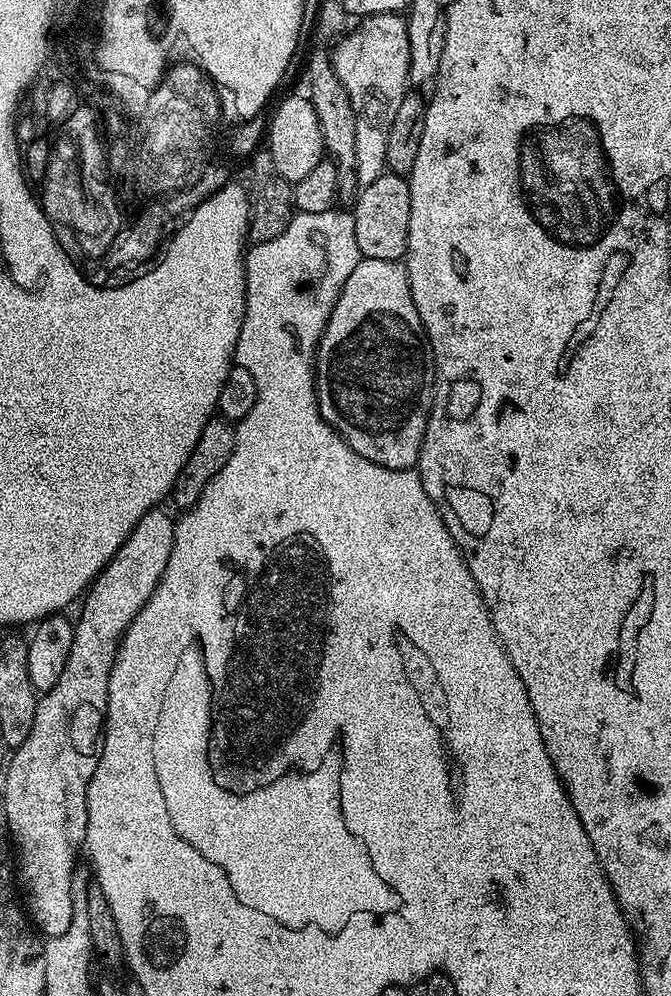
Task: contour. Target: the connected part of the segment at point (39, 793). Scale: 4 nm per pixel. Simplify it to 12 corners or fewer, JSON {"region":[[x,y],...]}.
{"region":[[139,519],[89,585],[57,685],[11,753],[18,884],[45,937],[70,878],[125,629],[176,526]]}

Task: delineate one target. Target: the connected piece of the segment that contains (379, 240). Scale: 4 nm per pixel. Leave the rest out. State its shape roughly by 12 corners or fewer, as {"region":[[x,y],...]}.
{"region":[[384,171],[359,189],[354,238],[365,260],[403,261],[410,186]]}

